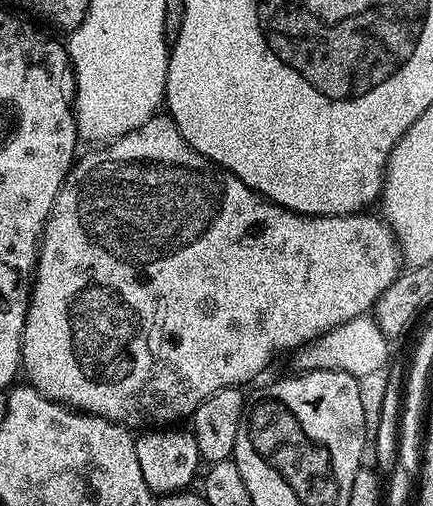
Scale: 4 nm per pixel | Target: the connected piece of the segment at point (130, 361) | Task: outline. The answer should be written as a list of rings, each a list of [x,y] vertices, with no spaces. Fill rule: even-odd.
[[[167,115],[151,117],[141,129],[130,131],[118,138],[117,141],[109,141],[93,149],[96,150],[86,154],[85,157],[83,154],[73,164],[71,171],[64,174],[64,182],[60,185],[60,190],[48,216],[48,222],[44,225],[44,236],[40,238],[40,252],[36,254],[34,276],[30,281],[30,300],[26,311],[22,347],[20,348],[23,380],[37,389],[44,397],[51,397],[53,401],[58,401],[61,405],[91,413],[93,417],[104,417],[107,421],[116,421],[119,425],[129,427],[137,427],[136,425],[144,425],[140,427],[168,427],[173,423],[183,422],[180,421],[183,417],[184,420],[191,418],[193,411],[220,389],[247,386],[247,381],[254,380],[271,363],[275,353],[280,353],[283,349],[297,350],[299,347],[304,347],[315,341],[317,337],[324,336],[326,331],[330,331],[355,317],[365,316],[375,306],[382,291],[386,291],[386,287],[390,287],[390,283],[394,283],[402,272],[400,243],[387,221],[379,216],[376,216],[377,218],[371,217],[371,212],[368,211],[348,213],[344,217],[311,217],[305,213],[291,213],[290,210],[283,209],[281,205],[275,205],[272,201],[260,196],[259,193],[255,193],[250,187],[246,187],[246,183],[242,183],[242,179],[238,179],[226,169],[221,169],[212,161],[207,161],[201,153],[194,151],[194,147],[190,147],[190,143],[186,143],[186,139],[178,131],[172,118]]]

